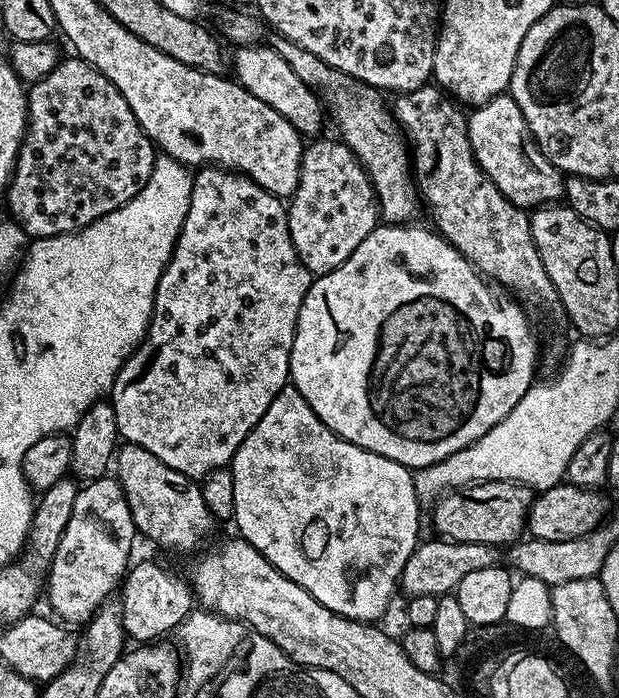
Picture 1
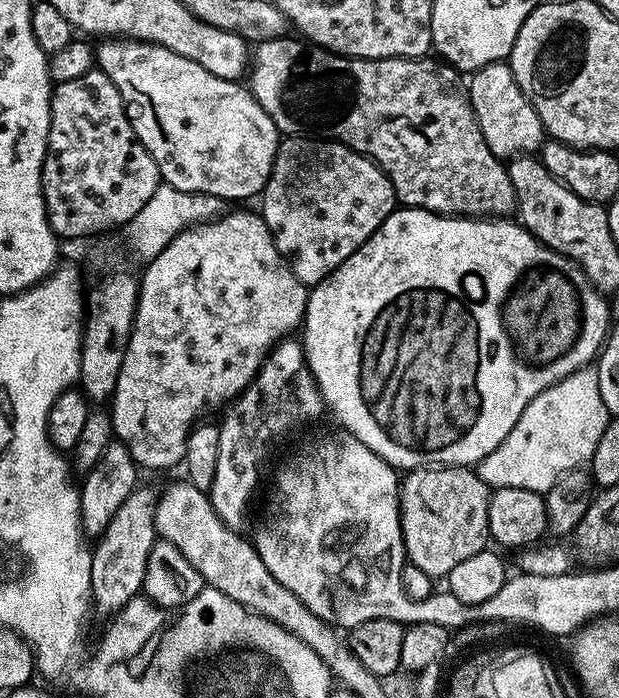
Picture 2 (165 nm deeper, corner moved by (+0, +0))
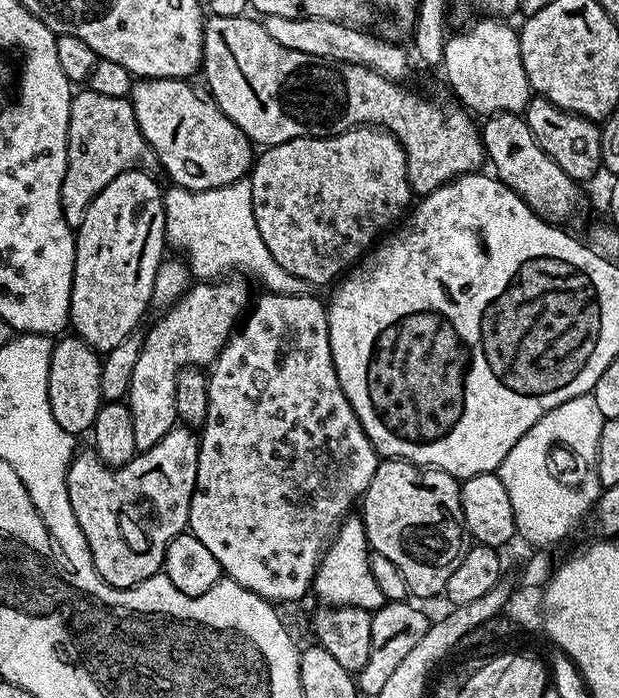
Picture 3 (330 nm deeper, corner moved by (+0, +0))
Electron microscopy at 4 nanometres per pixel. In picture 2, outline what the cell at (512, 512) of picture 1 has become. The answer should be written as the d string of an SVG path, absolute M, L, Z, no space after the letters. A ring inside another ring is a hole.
M429 466L426 468L411 469L400 481L400 529L404 539L403 555L406 554L407 563L418 566L418 570L426 570L426 574L433 578L447 578L450 570L458 566L458 562L466 562L466 558L474 558L474 554L485 551L489 547L490 537L488 535L488 497L490 489L482 478L468 466Z

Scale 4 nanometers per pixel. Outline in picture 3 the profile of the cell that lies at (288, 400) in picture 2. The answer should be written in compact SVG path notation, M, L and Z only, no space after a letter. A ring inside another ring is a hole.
M264 294L257 304L255 301L251 305L250 311L224 343L220 357L216 359L215 364L211 365L208 372L208 413L202 425L204 433L201 431L198 436L200 453L198 454L196 485L190 502L188 528L192 535L198 538L198 542L202 542L202 546L207 546L210 554L218 558L223 575L227 579L238 582L246 590L258 593L269 602L300 600L307 592L310 592L316 578L316 567L320 565L324 552L336 537L340 525L351 513L348 511L355 504L357 507L358 501L370 486L370 478L374 478L374 470L381 462L381 457L370 442L366 430L362 430L362 422L358 422L358 414L354 414L354 406L350 406L338 382L338 374L330 354L328 310L325 301L315 300L314 296L312 294L307 296Z

